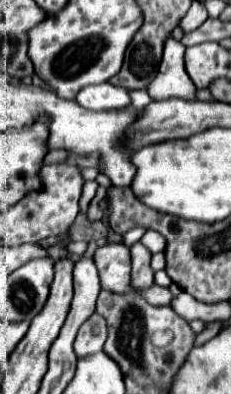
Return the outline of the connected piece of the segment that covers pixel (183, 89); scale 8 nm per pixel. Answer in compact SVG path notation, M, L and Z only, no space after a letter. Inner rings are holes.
M168 35L164 43L164 57L158 75L148 87L152 99L156 101L170 99L170 97L194 99L196 87L184 69L184 51L186 47L180 41L176 41L172 35Z

